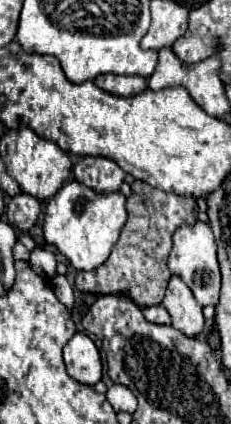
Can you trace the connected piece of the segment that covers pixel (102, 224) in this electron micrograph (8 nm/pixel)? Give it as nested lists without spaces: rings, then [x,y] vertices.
[[[70,180],[46,204],[44,240],[58,246],[76,270],[92,270],[110,256],[126,224],[126,198],[122,192],[98,194],[92,188]]]

